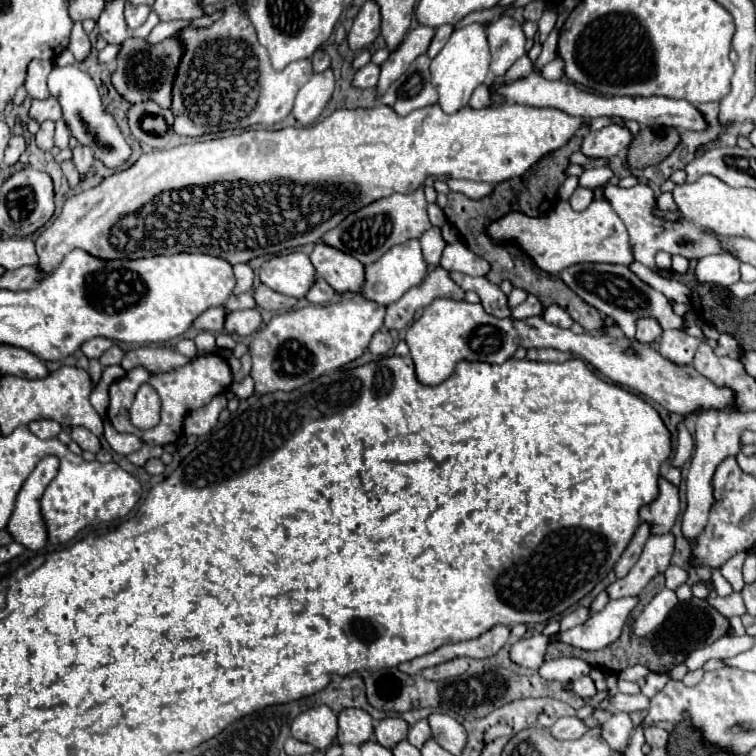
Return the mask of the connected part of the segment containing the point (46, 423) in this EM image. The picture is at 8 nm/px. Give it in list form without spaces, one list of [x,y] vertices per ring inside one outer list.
[[[36,420],[36,422],[30,422],[28,428],[38,438],[56,438],[62,430],[62,426],[56,420]]]

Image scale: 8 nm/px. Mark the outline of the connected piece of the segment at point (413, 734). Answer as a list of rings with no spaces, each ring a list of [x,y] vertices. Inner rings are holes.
[[[420,720],[418,724],[410,726],[410,732],[408,732],[408,738],[406,738],[406,740],[408,740],[412,746],[422,748],[424,742],[430,740],[430,738],[432,738],[432,730],[430,730],[428,720]]]

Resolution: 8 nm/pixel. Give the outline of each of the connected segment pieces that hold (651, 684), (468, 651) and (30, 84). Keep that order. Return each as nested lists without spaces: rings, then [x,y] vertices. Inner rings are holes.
[[[648,674],[646,676],[646,684],[642,686],[642,694],[646,694],[648,698],[652,698],[654,694],[658,694],[662,688],[664,688],[664,684],[668,682],[670,678],[668,678],[668,674]]]
[[[494,626],[492,630],[484,632],[478,638],[464,640],[464,642],[454,642],[454,644],[444,644],[438,650],[426,654],[426,656],[414,658],[414,660],[404,662],[404,664],[398,664],[398,670],[404,672],[404,674],[416,674],[424,668],[432,668],[432,666],[438,666],[442,662],[448,662],[448,660],[460,658],[460,656],[488,658],[488,656],[494,656],[508,640],[510,640],[510,628],[508,626]]]
[[[32,60],[28,66],[28,76],[26,76],[26,90],[32,98],[38,100],[46,100],[50,96],[48,86],[46,86],[46,78],[50,74],[50,70],[54,68],[52,60]]]

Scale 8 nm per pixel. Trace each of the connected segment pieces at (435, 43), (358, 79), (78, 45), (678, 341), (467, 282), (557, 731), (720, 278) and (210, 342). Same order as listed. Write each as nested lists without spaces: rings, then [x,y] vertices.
[[[448,24],[436,28],[434,38],[432,38],[432,44],[430,44],[430,48],[428,48],[428,56],[430,56],[430,58],[434,58],[434,56],[442,50],[442,46],[448,42],[450,34],[452,34],[452,26],[448,26]]]
[[[366,64],[364,68],[360,68],[360,70],[354,74],[352,86],[354,86],[354,88],[374,88],[378,76],[380,76],[380,66],[376,66],[376,64]]]
[[[76,22],[74,28],[72,28],[72,38],[70,38],[70,46],[68,48],[76,56],[76,62],[84,60],[88,56],[90,48],[92,48],[90,46],[90,40],[88,40],[88,34],[82,30],[82,24],[80,22]]]
[[[664,330],[658,352],[676,366],[692,364],[694,352],[700,346],[700,338],[692,338],[680,330]]]
[[[450,272],[450,278],[462,288],[462,290],[474,290],[482,298],[482,306],[490,316],[496,318],[508,318],[510,308],[506,302],[506,294],[486,278],[474,278],[460,272]]]
[[[560,718],[556,720],[556,724],[550,728],[552,736],[558,740],[576,740],[580,738],[584,732],[588,730],[588,726],[584,726],[584,722],[580,718]]]
[[[714,254],[702,258],[696,264],[696,278],[702,284],[710,282],[716,286],[730,286],[740,280],[740,262],[730,254]]]
[[[200,332],[196,338],[194,338],[194,344],[198,350],[204,350],[204,352],[216,352],[218,348],[214,346],[214,336],[210,332]]]

